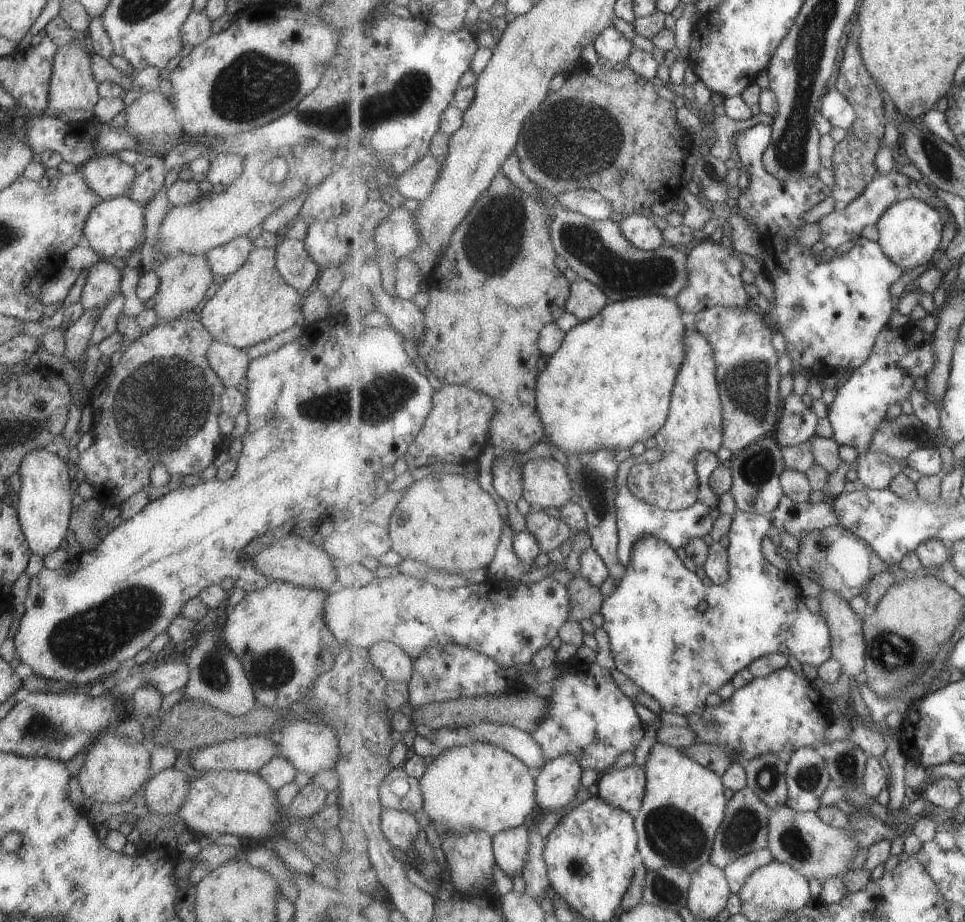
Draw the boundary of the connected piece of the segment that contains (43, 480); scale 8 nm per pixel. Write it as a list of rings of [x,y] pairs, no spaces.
[[[49,448],[34,449],[27,453],[18,473],[23,484],[19,492],[17,510],[22,532],[31,551],[44,558],[58,550],[62,540],[72,539],[69,522],[73,511],[72,495],[76,485],[70,481],[68,464]]]

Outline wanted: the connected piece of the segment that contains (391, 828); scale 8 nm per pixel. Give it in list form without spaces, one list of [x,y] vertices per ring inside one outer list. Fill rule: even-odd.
[[[385,809],[383,812],[383,829],[390,842],[403,851],[415,846],[415,839],[420,834],[420,822],[416,816],[400,809]]]

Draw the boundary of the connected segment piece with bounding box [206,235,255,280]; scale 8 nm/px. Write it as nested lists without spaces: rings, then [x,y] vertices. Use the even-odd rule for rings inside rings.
[[[248,235],[236,237],[226,244],[209,250],[206,254],[207,261],[211,264],[215,276],[222,280],[234,274],[245,263],[254,247]]]

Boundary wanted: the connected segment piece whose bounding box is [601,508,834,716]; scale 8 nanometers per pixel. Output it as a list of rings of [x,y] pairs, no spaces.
[[[738,509],[735,514],[735,519],[730,532],[730,546],[729,551],[731,554],[731,577],[730,580],[723,585],[706,586],[704,584],[703,574],[693,571],[689,566],[684,564],[684,560],[678,556],[676,547],[672,546],[669,542],[658,538],[656,535],[641,538],[638,545],[635,546],[633,559],[630,565],[627,566],[627,573],[623,581],[619,584],[616,592],[606,598],[605,605],[601,613],[605,617],[604,626],[609,630],[611,636],[611,643],[613,646],[614,656],[617,660],[618,670],[626,673],[632,680],[635,680],[648,694],[655,696],[664,705],[668,712],[678,713],[681,715],[704,715],[706,712],[706,704],[712,692],[718,692],[724,684],[728,684],[730,680],[734,680],[735,676],[745,668],[754,664],[760,657],[772,653],[784,653],[789,656],[795,656],[802,663],[809,663],[812,666],[820,668],[826,664],[830,659],[834,658],[833,647],[833,632],[828,617],[818,609],[814,604],[806,604],[806,600],[798,598],[804,596],[802,588],[798,586],[797,577],[790,572],[784,574],[780,568],[776,568],[769,560],[769,556],[764,556],[762,544],[766,536],[773,535],[775,524],[769,515],[760,513],[746,512],[745,510]]]

